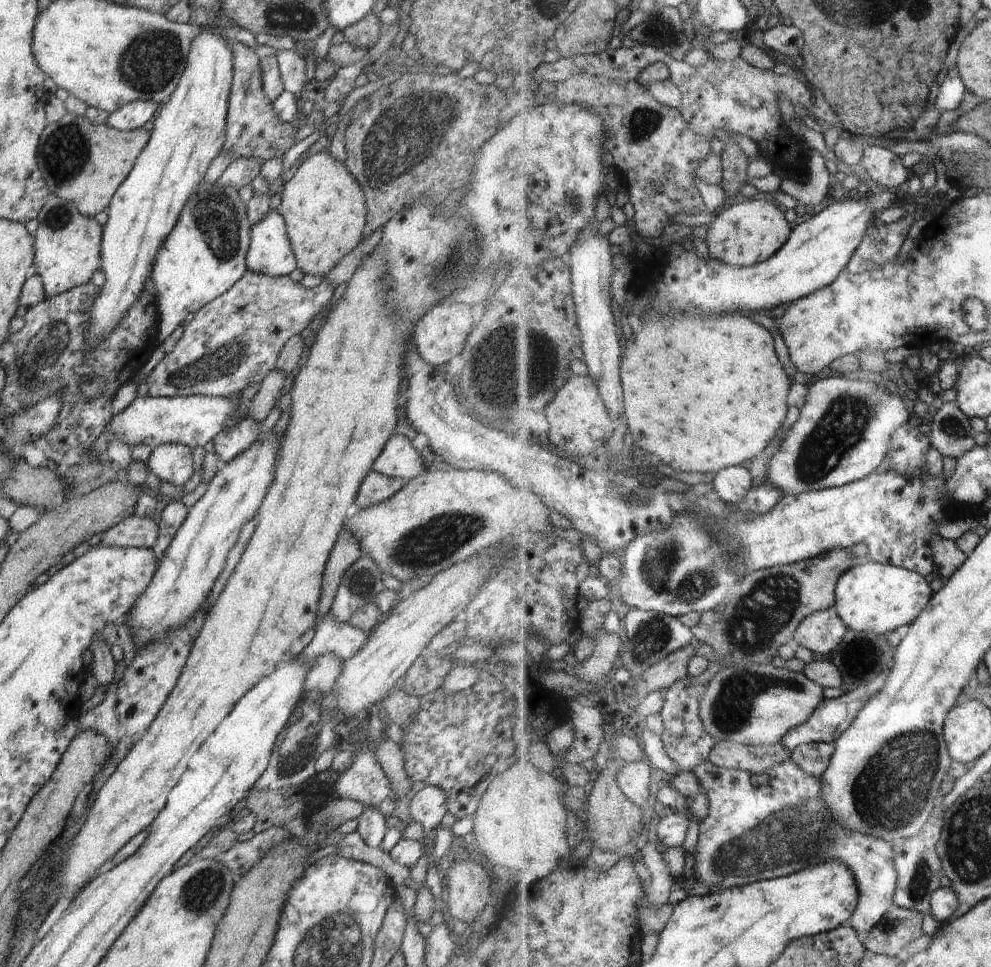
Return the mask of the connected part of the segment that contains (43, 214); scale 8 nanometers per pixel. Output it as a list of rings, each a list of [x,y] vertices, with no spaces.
[[[50,194],[38,214],[38,230],[34,234],[34,255],[37,276],[42,280],[45,297],[58,296],[87,284],[102,266],[100,250],[101,226],[94,217],[80,214],[76,204]]]

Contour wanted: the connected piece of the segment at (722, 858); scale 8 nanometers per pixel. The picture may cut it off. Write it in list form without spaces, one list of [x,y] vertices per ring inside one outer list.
[[[793,758],[778,763],[769,769],[766,775],[719,767],[710,760],[704,762],[694,772],[711,801],[710,816],[701,824],[695,870],[698,880],[706,883],[712,892],[720,893],[725,889],[745,886],[762,878],[788,876],[792,872],[799,872],[810,866],[841,861],[846,862],[855,872],[861,889],[859,908],[852,916],[852,927],[860,935],[866,937],[875,931],[897,906],[895,897],[899,888],[899,872],[895,866],[893,844],[860,832],[853,832],[839,823],[833,823],[836,828],[828,826],[828,820],[832,822],[831,809],[827,806],[827,797],[823,794],[823,776],[816,777],[808,773],[807,770],[800,768]]]

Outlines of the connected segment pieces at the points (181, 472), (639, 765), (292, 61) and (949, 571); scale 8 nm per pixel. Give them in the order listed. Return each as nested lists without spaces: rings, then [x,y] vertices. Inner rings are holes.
[[[162,444],[152,449],[147,468],[161,481],[184,486],[194,474],[193,456],[188,446]]]
[[[648,760],[627,763],[617,777],[620,789],[626,797],[640,807],[650,800],[653,772],[651,767]]]
[[[295,50],[278,51],[276,58],[285,91],[298,96],[309,82],[306,77],[306,61]]]
[[[936,536],[931,546],[935,553],[936,567],[945,582],[950,581],[968,561],[969,555],[954,540]]]

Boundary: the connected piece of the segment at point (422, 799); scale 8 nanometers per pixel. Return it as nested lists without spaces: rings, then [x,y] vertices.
[[[431,785],[420,790],[408,807],[409,821],[415,820],[423,825],[426,833],[435,830],[449,812],[444,792]]]

